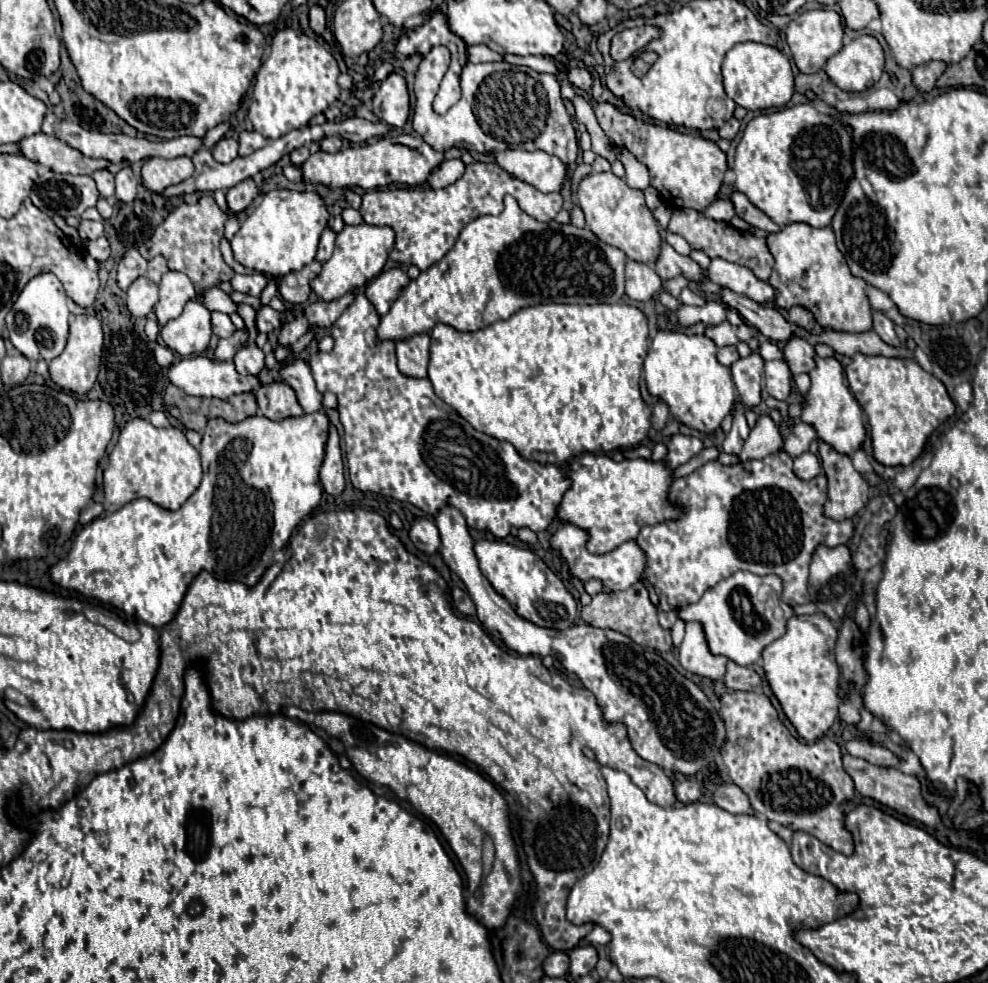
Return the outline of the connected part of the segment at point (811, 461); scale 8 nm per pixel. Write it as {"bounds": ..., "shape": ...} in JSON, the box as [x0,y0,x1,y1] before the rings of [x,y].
{"bounds":[793,452,821,480],"shape":[[[805,452],[805,454],[801,454],[801,456],[795,458],[793,472],[801,480],[813,480],[815,476],[821,474],[821,462],[819,462],[819,458],[815,454]]]}

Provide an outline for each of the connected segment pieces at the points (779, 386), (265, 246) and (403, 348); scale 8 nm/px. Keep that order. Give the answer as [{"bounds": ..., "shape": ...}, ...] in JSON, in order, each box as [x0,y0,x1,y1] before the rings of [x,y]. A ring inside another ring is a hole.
[{"bounds":[765,360,791,400],"shape":[[[783,360],[765,362],[765,390],[777,400],[787,400],[791,394],[791,372]]]},{"bounds":[231,190,329,278],"shape":[[[271,190],[261,196],[239,232],[233,236],[231,246],[235,260],[255,272],[283,278],[285,274],[301,270],[305,264],[315,260],[319,236],[327,228],[327,220],[329,214],[325,204],[315,192]]]},{"bounds":[397,334,429,378],"shape":[[[419,334],[411,340],[397,342],[399,372],[409,378],[425,378],[429,362],[429,336]]]}]

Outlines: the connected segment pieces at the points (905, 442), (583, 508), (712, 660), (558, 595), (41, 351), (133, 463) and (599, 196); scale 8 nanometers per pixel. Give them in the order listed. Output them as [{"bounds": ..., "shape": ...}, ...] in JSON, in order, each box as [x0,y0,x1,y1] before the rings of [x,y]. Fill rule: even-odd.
[{"bounds":[845,354,955,466],"shape":[[[855,354],[845,368],[845,374],[855,400],[867,416],[873,456],[883,466],[909,466],[921,454],[929,434],[955,414],[955,404],[943,382],[927,374],[911,358]]]},{"bounds":[557,454,679,554],"shape":[[[581,454],[565,466],[571,486],[563,494],[557,518],[587,532],[587,550],[591,554],[607,554],[619,544],[633,540],[643,524],[657,524],[679,516],[679,506],[667,502],[669,484],[673,480],[663,462],[623,460],[613,462],[609,456]]]},{"bounds":[679,622,725,680],"shape":[[[687,622],[685,638],[679,646],[679,662],[687,672],[705,676],[709,680],[721,680],[725,676],[725,656],[713,656],[707,648],[701,624]]]},{"bounds":[475,540,575,630],"shape":[[[479,540],[475,544],[475,554],[483,576],[491,582],[497,594],[509,600],[517,614],[541,628],[565,630],[567,628],[567,604],[575,604],[573,596],[567,592],[561,578],[557,578],[547,564],[531,550],[517,548],[499,540]]]},{"bounds":[7,272,69,360],"shape":[[[51,272],[39,274],[23,288],[11,312],[7,314],[7,330],[13,346],[29,360],[47,360],[57,358],[67,344],[69,338],[69,308],[67,294],[59,278]]]},{"bounds":[103,418,201,512],"shape":[[[135,418],[121,430],[119,442],[109,454],[109,468],[103,472],[103,506],[107,512],[115,512],[135,498],[149,498],[165,510],[179,510],[197,490],[201,474],[199,452],[179,428],[155,428],[151,422]]]},{"bounds":[577,172,663,264],"shape":[[[603,172],[603,174],[589,174],[587,178],[583,178],[577,196],[579,196],[579,206],[585,212],[587,226],[595,236],[623,250],[629,260],[651,264],[655,262],[655,258],[659,258],[659,246],[663,244],[659,232],[661,228],[653,212],[647,208],[641,190],[629,188],[625,180],[617,178],[613,172]]]}]

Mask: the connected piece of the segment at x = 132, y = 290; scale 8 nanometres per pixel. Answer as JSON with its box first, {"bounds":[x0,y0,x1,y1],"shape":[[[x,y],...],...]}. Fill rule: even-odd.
{"bounds":[127,278,159,318],"shape":[[[137,278],[127,290],[127,308],[137,318],[147,316],[159,300],[159,288],[149,278]]]}

